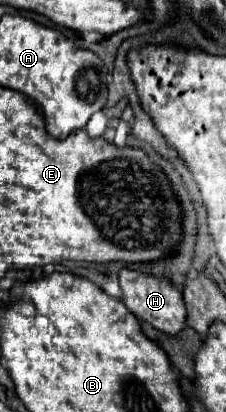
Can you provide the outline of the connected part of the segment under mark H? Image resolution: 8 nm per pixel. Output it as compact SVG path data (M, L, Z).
M124 268L120 272L120 288L124 292L122 302L128 306L128 310L148 322L150 326L154 326L156 330L164 332L166 336L178 336L184 328L186 328L186 308L184 308L184 300L180 296L180 292L168 282L168 280L158 280L158 278L150 278L144 276L136 270Z

